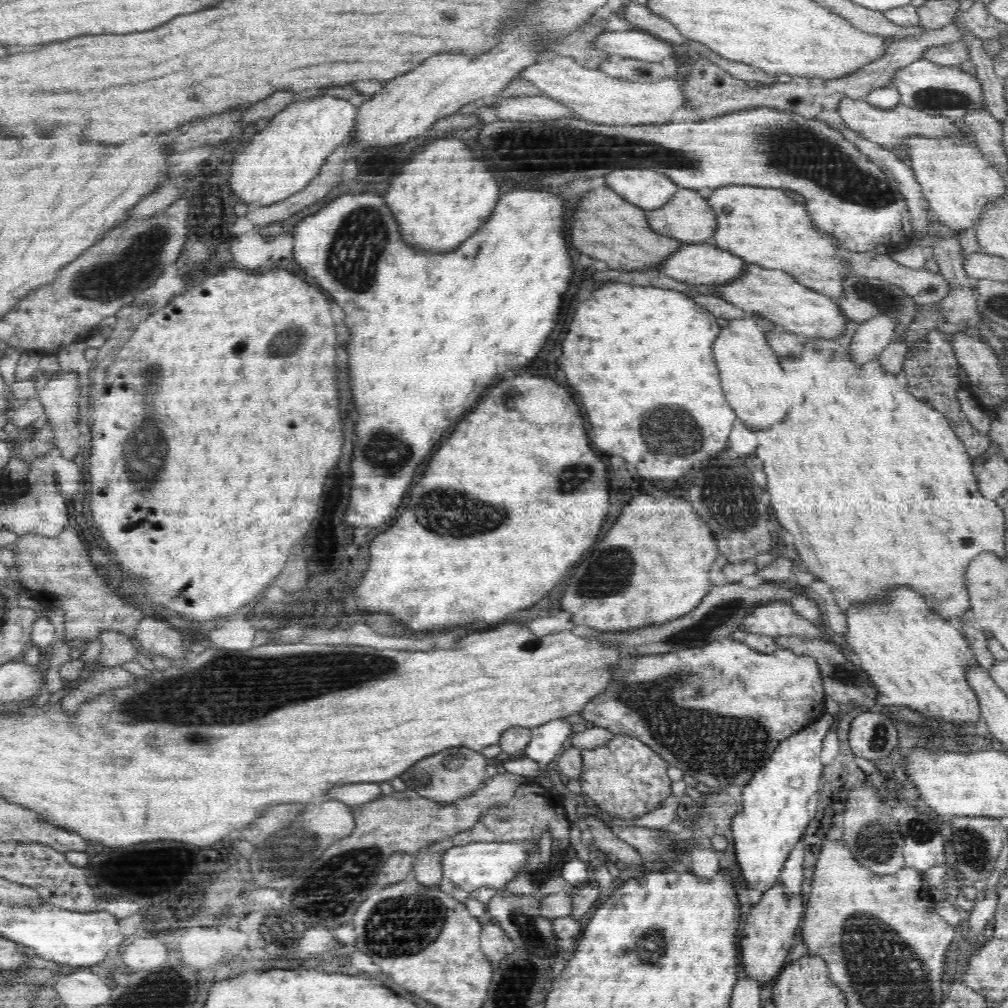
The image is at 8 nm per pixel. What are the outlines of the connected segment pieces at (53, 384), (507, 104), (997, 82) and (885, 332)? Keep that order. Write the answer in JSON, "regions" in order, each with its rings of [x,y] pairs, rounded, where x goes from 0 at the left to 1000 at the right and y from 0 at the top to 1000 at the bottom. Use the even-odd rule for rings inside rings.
{"regions":[[[[72,367],[61,369],[37,387],[37,396],[43,403],[44,413],[53,427],[55,443],[65,456],[75,455],[79,448],[77,427],[77,372]]],[[[542,94],[512,95],[484,100],[484,105],[492,108],[494,117],[506,121],[532,121],[532,119],[558,119],[570,117],[565,106],[550,100]]],[[[961,32],[954,34],[954,41],[960,45],[962,59],[970,68],[970,80],[974,85],[974,97],[982,113],[990,120],[998,119],[998,92],[994,77],[986,72],[986,63],[976,50],[976,39],[972,39]]],[[[877,313],[851,322],[841,345],[844,356],[851,361],[871,357],[871,352],[885,339],[888,330],[889,318]]]]}

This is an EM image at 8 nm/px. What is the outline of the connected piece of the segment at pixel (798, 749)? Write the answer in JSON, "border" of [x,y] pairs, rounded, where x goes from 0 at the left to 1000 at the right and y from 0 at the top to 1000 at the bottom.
{"border":[[[817,704],[809,715],[798,720],[796,724],[792,724],[790,728],[786,728],[784,732],[776,734],[772,738],[772,742],[768,744],[766,752],[760,756],[760,760],[752,763],[744,776],[741,776],[737,782],[737,797],[725,813],[725,822],[728,830],[730,854],[736,861],[736,869],[738,869],[738,874],[740,874],[740,878],[744,879],[744,882],[751,881],[758,887],[760,879],[770,875],[770,871],[773,871],[772,867],[774,867],[774,863],[777,863],[778,856],[786,845],[787,839],[796,830],[805,814],[800,799],[802,799],[803,793],[813,785],[812,774],[815,770],[816,763],[813,746],[819,728],[827,720],[827,714],[830,713]]]}

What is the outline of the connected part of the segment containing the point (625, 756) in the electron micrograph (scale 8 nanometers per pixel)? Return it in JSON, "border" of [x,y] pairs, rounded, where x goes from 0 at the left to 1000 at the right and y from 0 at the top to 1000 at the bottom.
{"border":[[[610,729],[601,739],[588,743],[576,744],[578,761],[574,777],[578,788],[583,789],[597,803],[602,812],[627,813],[647,806],[657,800],[657,797],[667,788],[667,775],[663,771],[663,756],[640,737],[622,729]]]}

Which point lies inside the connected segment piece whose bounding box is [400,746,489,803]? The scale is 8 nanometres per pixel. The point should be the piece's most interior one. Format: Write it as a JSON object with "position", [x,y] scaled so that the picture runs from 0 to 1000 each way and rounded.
{"position":[438,778]}

